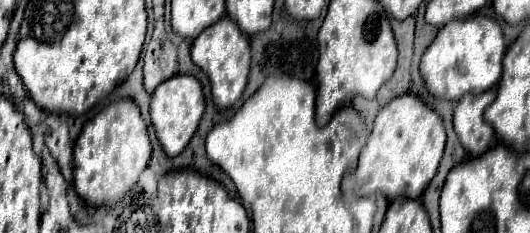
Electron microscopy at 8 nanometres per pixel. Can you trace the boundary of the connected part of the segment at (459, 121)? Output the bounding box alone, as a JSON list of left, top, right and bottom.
[454,89,496,157]

